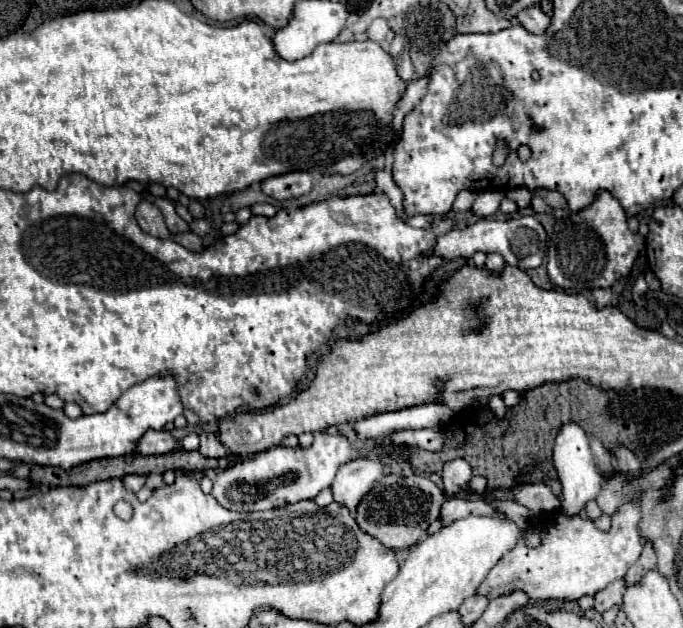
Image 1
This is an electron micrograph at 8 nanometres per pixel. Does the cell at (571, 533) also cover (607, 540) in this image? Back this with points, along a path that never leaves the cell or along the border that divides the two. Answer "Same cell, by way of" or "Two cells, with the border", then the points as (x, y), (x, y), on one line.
Same cell, by way of (589, 543)

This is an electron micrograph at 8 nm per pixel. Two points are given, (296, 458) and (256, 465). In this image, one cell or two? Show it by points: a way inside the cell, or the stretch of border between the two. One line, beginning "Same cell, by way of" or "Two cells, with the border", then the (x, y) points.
Same cell, by way of (276, 455)

